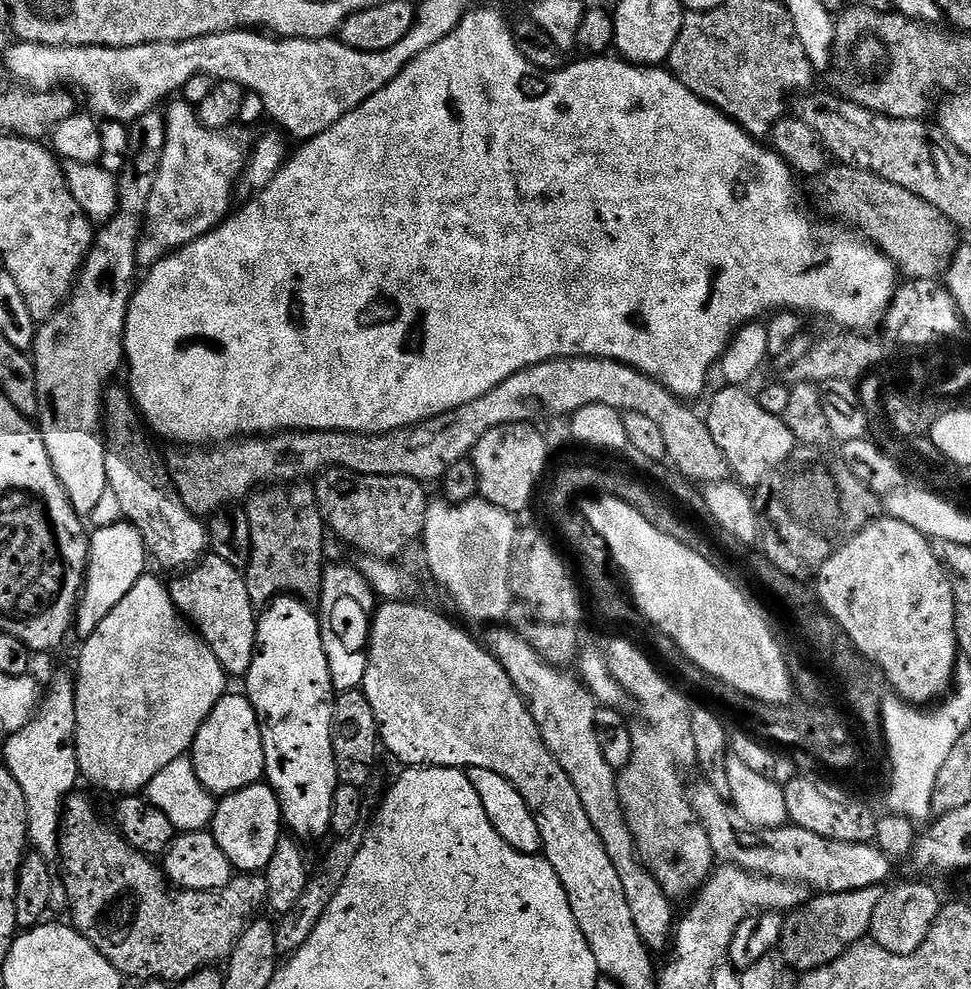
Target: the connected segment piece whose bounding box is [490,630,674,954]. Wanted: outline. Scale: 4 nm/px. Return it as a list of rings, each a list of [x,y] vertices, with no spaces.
[[[511,630],[498,633],[490,643],[490,648],[532,711],[534,722],[550,754],[554,754],[558,766],[562,766],[570,782],[574,782],[574,790],[578,790],[578,798],[582,798],[582,810],[586,810],[594,830],[598,830],[598,838],[602,838],[602,846],[606,846],[606,854],[610,854],[614,870],[618,870],[618,878],[622,878],[622,890],[626,890],[626,902],[642,942],[653,953],[659,954],[674,940],[674,904],[640,860],[636,839],[626,822],[624,807],[618,798],[618,773],[610,766],[610,762],[606,762],[602,746],[598,746],[598,705],[595,698],[575,675],[567,676],[567,671],[547,664],[521,636]]]

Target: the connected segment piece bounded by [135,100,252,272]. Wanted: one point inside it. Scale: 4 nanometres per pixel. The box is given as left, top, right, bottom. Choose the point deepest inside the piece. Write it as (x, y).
(192, 195)

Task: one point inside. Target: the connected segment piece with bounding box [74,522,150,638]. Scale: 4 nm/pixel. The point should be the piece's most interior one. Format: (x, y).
(117, 556)

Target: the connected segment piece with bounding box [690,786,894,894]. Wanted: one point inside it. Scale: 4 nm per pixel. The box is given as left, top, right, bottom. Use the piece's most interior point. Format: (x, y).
(827, 866)

